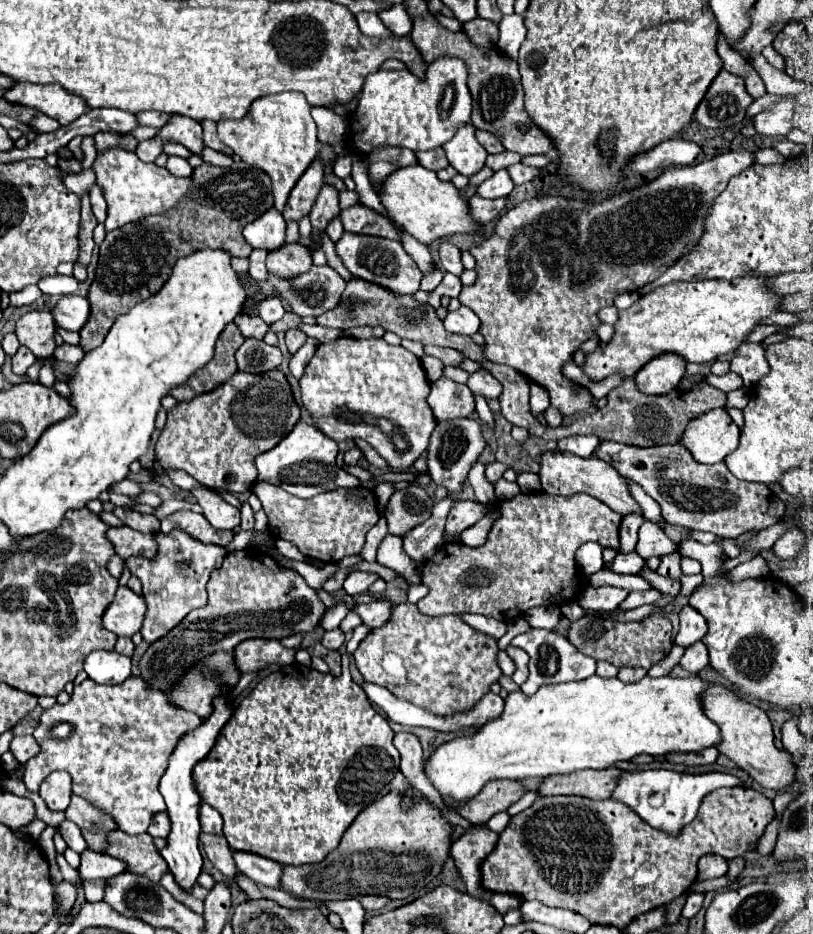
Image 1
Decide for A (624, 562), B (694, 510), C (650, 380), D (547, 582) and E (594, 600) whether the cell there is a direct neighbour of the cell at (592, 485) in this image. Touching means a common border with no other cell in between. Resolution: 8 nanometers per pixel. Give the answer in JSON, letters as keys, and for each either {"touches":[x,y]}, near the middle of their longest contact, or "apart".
{"A":"apart","B":{"touches":[611,466]},"C":"apart","D":{"touches":[590,495]},"E":"apart"}

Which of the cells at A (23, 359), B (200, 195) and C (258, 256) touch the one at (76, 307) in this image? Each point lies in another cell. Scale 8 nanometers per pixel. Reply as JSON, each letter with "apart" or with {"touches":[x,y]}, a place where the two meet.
{"A":"apart","B":{"touches":[88,312]},"C":"apart"}

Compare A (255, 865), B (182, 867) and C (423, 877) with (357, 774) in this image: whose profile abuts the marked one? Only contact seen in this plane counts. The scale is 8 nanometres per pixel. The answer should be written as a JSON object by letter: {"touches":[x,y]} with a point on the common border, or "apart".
{"A":{"touches":[259,855]},"B":{"touches":[206,756]},"C":{"touches":[339,841]}}

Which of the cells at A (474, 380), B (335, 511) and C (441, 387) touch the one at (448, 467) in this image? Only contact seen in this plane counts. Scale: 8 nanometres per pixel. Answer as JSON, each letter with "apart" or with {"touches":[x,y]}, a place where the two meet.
{"A":"apart","B":"apart","C":{"touches":[453,419]}}

